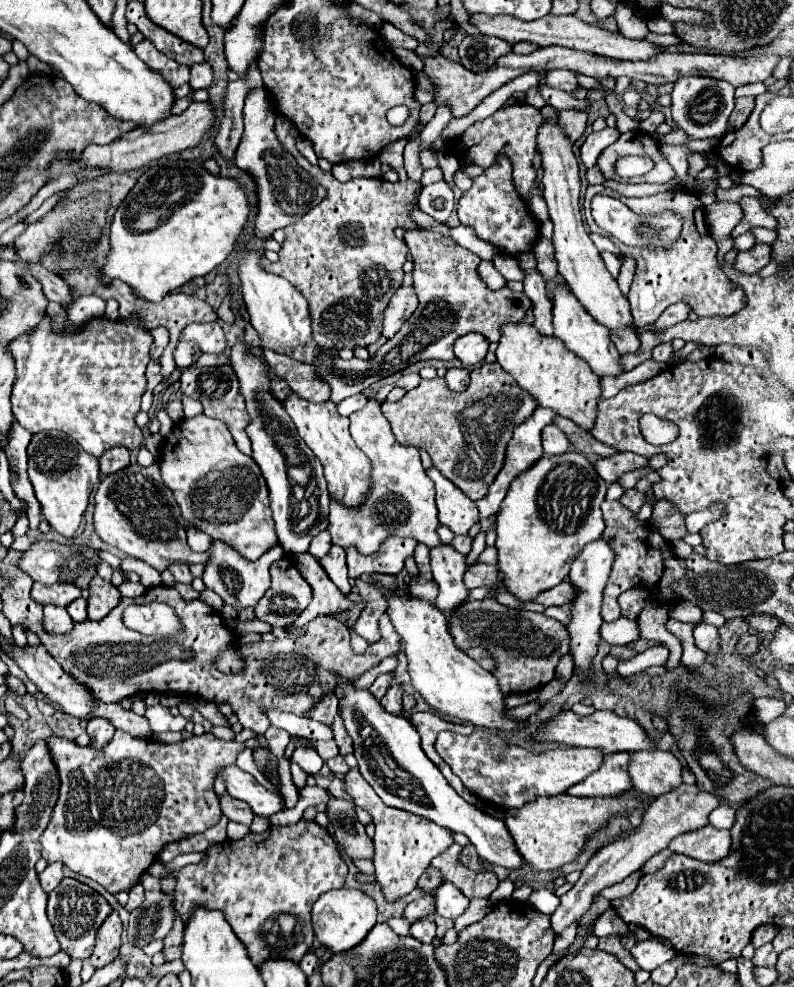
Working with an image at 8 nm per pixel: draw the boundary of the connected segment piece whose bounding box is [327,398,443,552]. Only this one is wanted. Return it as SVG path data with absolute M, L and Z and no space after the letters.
M369 398L367 406L349 416L351 436L355 444L369 456L373 464L373 492L357 516L345 512L341 504L331 500L329 512L329 534L337 546L357 546L361 552L375 552L381 546L381 540L387 536L413 538L423 542L429 548L443 544L435 532L439 526L437 506L435 506L435 488L429 476L425 474L419 458L419 450L413 446L401 446L393 432L389 420L381 414L381 404L375 398Z

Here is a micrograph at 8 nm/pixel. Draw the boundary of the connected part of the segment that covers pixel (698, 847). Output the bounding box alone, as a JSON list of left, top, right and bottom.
[669,826,731,862]

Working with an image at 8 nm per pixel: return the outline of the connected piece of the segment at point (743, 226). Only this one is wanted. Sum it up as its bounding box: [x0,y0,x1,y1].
[731,198,775,238]

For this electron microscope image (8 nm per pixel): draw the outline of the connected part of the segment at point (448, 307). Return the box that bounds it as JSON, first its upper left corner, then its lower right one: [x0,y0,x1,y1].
[313,230,531,404]

